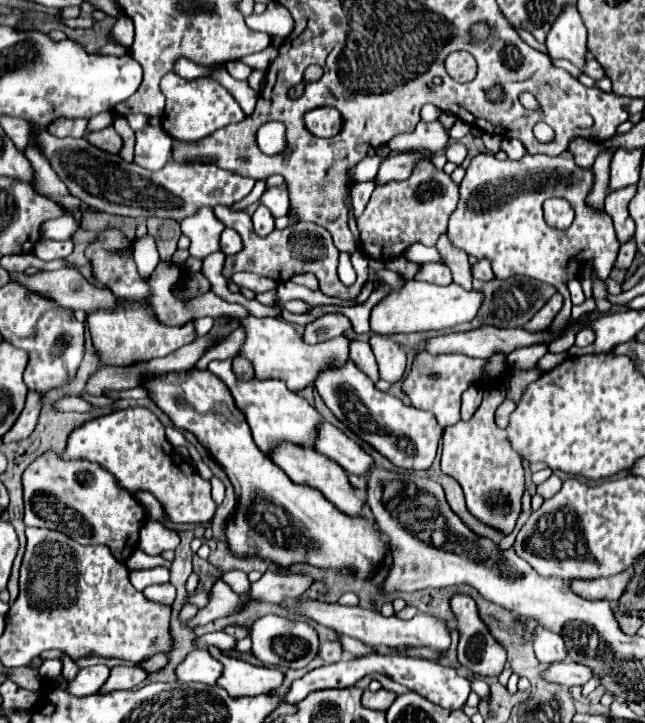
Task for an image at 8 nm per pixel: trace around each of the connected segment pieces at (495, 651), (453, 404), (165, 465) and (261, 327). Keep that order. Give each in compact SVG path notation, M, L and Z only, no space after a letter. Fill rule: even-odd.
M454 595L450 599L450 607L456 615L456 627L460 631L460 643L458 643L460 667L466 669L470 675L480 675L480 677L500 675L504 669L504 663L506 663L506 651L494 641L494 637L488 633L486 625L480 621L474 599L470 599L468 595Z
M418 353L410 375L402 381L402 389L404 389L404 393L408 393L408 397L412 399L412 405L416 409L432 411L442 427L454 425L454 421L460 421L460 395L466 391L466 387L472 383L476 383L476 385L488 383L480 377L482 365L484 365L484 359L472 359L472 357L464 357L464 355L432 357L428 353ZM430 373L436 373L438 379L430 379Z
M132 407L98 417L78 427L70 439L64 459L88 459L114 473L120 487L128 491L150 491L174 523L208 523L216 503L210 497L210 481L204 481L166 441L164 425L146 407Z
M246 315L238 319L240 329L244 329L246 339L242 349L238 351L238 357L244 357L252 363L254 373L258 379L280 379L284 381L292 391L298 391L306 385L312 385L316 375L328 367L328 365L338 365L348 359L348 345L352 343L348 337L340 335L332 341L316 343L316 345L306 345L302 337L290 327L284 319L276 317L254 317Z

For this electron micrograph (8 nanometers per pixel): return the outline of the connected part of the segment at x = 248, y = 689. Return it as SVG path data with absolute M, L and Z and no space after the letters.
M210 649L210 653L222 663L222 675L218 677L216 685L228 691L230 697L244 697L244 695L262 695L270 689L278 687L284 675L272 667L256 667L238 657L228 657L220 649Z

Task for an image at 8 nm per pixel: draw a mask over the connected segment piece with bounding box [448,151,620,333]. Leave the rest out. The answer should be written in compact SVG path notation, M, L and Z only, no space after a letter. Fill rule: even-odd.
M566 151L556 157L526 153L518 161L498 161L490 153L480 153L466 169L460 183L458 207L450 215L450 241L476 259L488 259L496 279L528 275L554 285L562 293L562 309L552 322L550 333L563 330L571 316L568 281L580 277L590 259L600 279L608 279L620 249L612 217L586 203L592 185L594 171L578 167L572 153ZM550 197L564 197L574 207L574 223L564 231L552 229L544 221L542 203ZM570 261L576 261L580 271L570 271Z

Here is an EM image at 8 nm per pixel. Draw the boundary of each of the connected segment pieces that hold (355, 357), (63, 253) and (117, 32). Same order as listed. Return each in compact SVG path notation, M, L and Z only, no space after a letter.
M354 341L350 345L350 359L376 383L380 379L378 375L378 365L376 365L376 359L374 359L374 353L372 353L372 347L370 343L366 341Z
M40 239L34 247L34 255L44 259L44 261L52 261L52 259L64 259L73 251L74 245L72 241L52 241L52 239Z
M120 15L116 25L112 27L112 35L116 39L116 43L124 45L124 47L130 47L132 41L134 41L134 23L130 17L126 15Z

